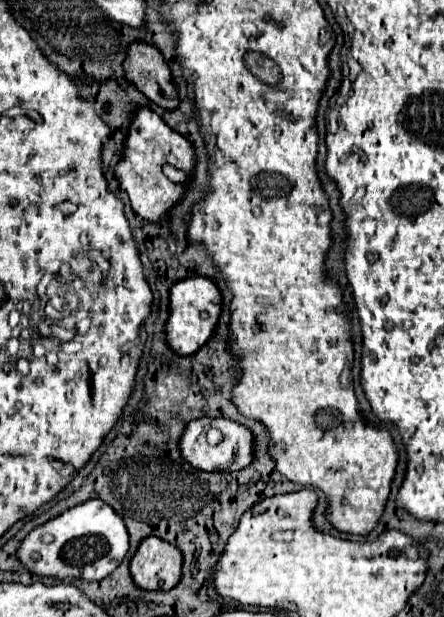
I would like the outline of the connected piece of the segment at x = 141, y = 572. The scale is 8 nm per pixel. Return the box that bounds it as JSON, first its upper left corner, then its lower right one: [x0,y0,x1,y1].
[130,536,182,590]

